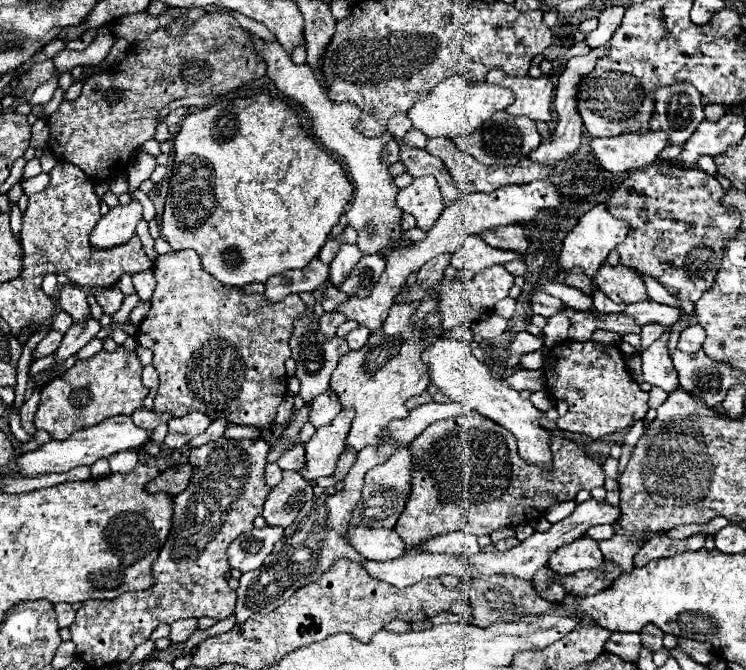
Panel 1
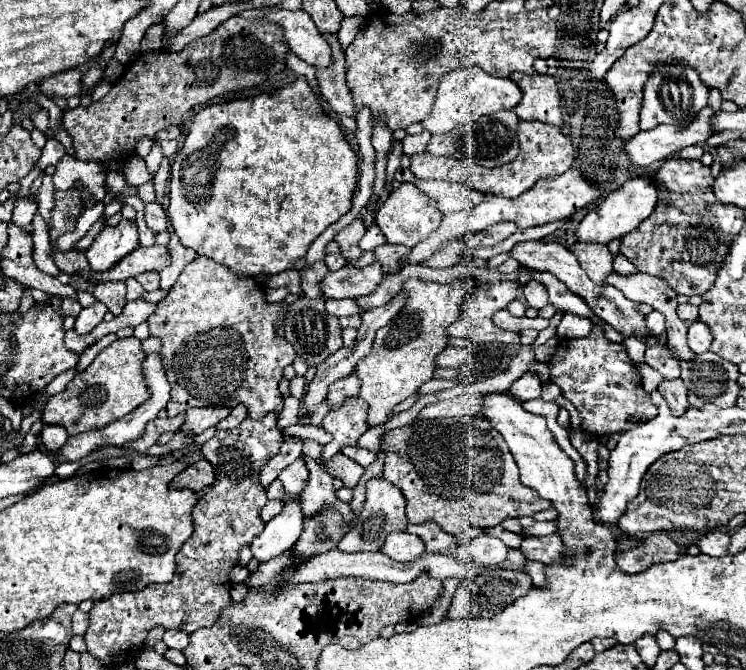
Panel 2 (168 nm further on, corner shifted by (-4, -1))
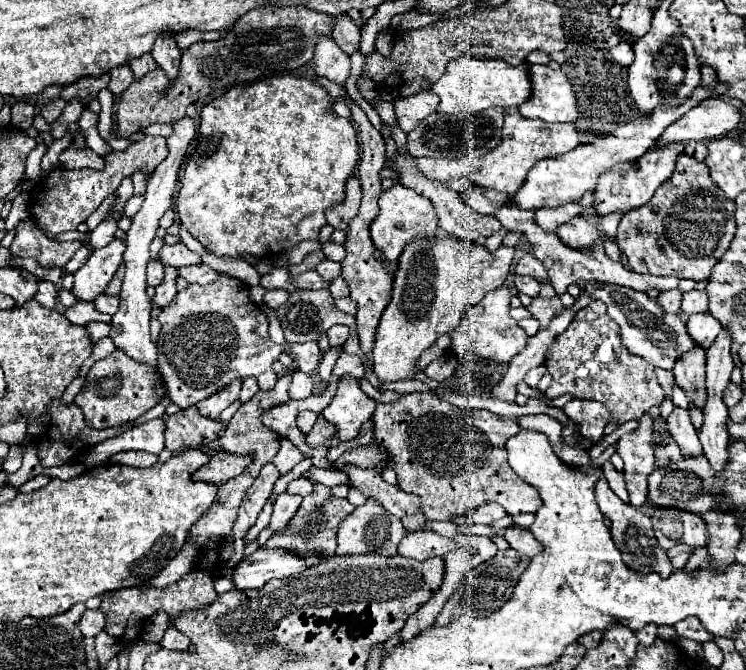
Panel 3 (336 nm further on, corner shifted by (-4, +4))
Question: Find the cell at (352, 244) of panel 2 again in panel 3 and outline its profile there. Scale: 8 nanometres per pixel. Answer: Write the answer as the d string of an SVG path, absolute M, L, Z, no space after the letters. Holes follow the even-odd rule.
M350 177L348 185L346 185L346 199L340 205L334 205L332 209L328 209L328 213L326 213L328 225L332 225L334 229L340 229L340 231L348 231L350 221L358 215L360 201L362 201L360 181L356 177Z

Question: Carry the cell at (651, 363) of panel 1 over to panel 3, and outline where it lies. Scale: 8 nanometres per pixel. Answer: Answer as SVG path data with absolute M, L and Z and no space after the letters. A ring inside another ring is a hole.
M674 407L674 411L666 417L666 423L668 423L668 433L680 445L682 455L692 457L692 455L700 455L702 453L702 445L698 441L698 431L694 429L694 425L690 421L688 409Z

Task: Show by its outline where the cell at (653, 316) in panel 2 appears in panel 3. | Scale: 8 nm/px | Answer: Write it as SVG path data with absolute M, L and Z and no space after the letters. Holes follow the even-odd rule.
M678 289L664 291L658 295L658 305L664 309L664 313L678 313L680 301L682 301L682 293Z

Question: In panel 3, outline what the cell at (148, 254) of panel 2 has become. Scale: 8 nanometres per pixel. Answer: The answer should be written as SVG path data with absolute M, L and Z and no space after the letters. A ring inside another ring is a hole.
M176 243L176 245L164 245L160 251L158 261L162 265L170 265L170 267L180 267L180 265L194 265L194 263L202 263L200 257L196 253L192 253L184 243Z

